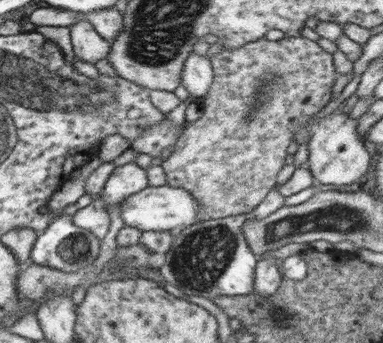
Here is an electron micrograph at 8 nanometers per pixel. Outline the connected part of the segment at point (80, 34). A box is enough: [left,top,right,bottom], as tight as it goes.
[70,21,111,64]

